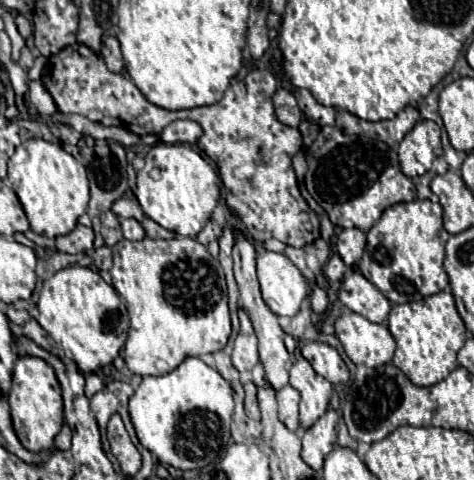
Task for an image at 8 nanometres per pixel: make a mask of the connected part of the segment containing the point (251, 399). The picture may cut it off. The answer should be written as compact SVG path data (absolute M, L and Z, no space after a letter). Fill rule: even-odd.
M251 382L245 384L245 412L249 418L259 420L259 406L257 406L257 390Z

